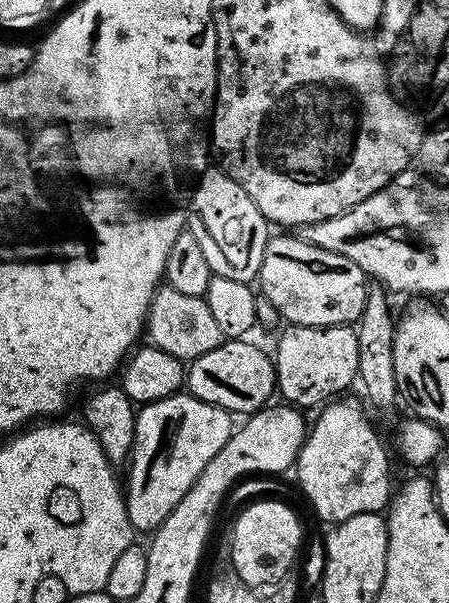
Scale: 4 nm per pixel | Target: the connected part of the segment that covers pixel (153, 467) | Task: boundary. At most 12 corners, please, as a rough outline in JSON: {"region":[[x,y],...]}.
{"region":[[186,391],[135,414],[131,527],[158,531],[229,443],[232,414]]}

